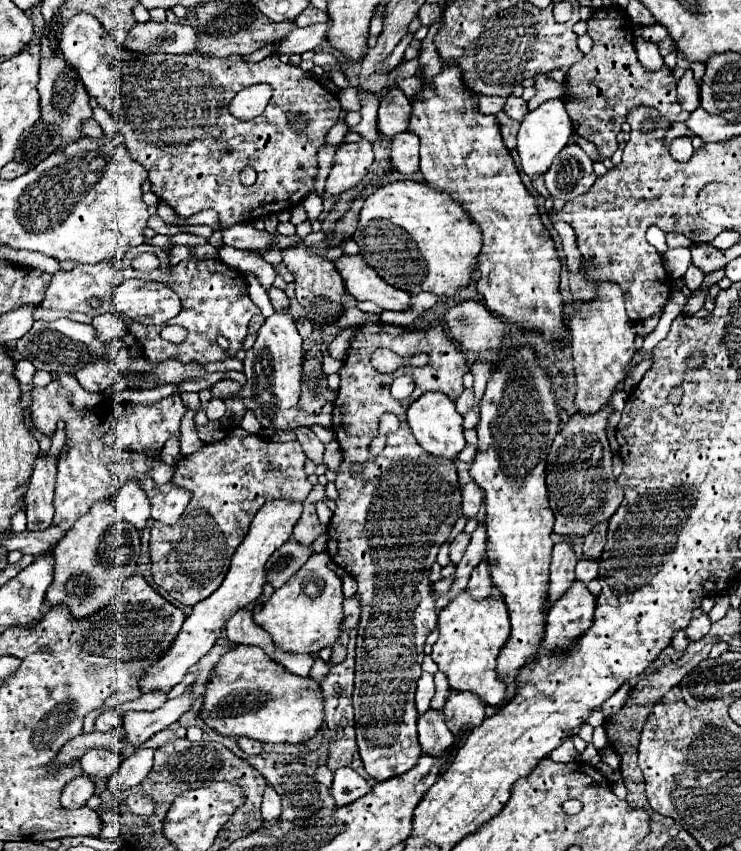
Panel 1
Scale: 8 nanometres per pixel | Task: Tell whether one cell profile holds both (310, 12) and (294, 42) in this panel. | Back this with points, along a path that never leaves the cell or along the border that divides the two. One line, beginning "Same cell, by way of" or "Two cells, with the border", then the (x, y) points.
Two cells, with the border (296, 27), (305, 28), (330, 21)

